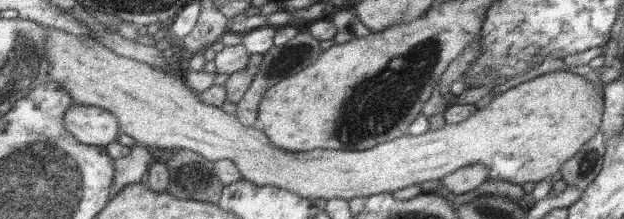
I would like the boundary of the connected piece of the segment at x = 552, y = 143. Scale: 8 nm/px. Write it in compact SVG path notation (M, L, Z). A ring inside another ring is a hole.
M51 27L43 28L47 33L45 54L50 64L48 81L62 85L74 103L95 106L112 113L121 133L128 135L136 145L188 150L213 162L228 159L237 167L242 180L254 185L273 185L287 189L300 197L349 200L352 197L391 193L430 179L442 179L459 167L474 162L485 165L489 171L488 178L493 181L504 180L518 185L527 181L536 183L549 179L559 171L560 166L599 131L602 122L604 105L594 85L580 75L561 69L524 81L494 96L486 107L476 109L476 112L458 124L445 124L438 130L430 130L420 136L405 134L363 151L312 149L292 153L272 145L257 126L240 125L234 114L224 113L220 107L202 103L198 99L198 93L186 86L183 79L168 77L163 70L156 70L146 62L120 57L92 37L76 37Z

